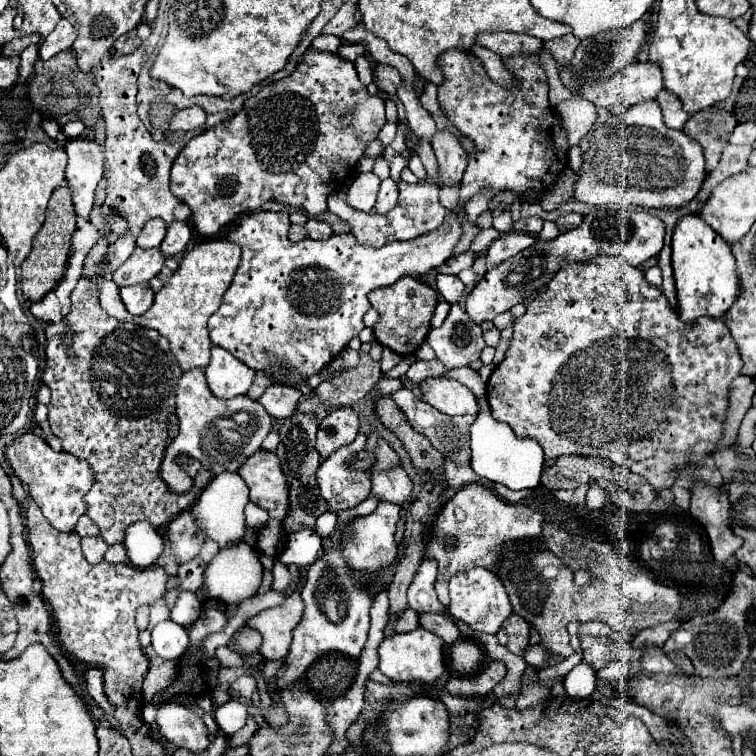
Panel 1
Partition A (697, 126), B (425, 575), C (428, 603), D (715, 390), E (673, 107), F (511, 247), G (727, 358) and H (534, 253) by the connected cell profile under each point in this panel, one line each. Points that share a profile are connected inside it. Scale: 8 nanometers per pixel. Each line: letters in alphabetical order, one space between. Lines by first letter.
A
B C
D G
E
F
H

